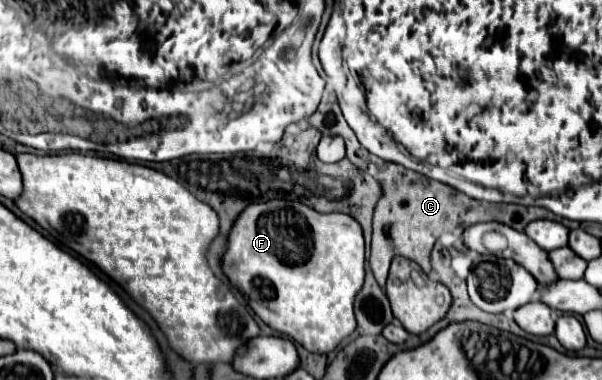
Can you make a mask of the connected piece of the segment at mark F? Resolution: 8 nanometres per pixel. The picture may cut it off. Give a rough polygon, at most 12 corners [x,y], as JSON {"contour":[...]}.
{"contour":[[249,205],[221,269],[311,353],[357,327],[351,215]]}

